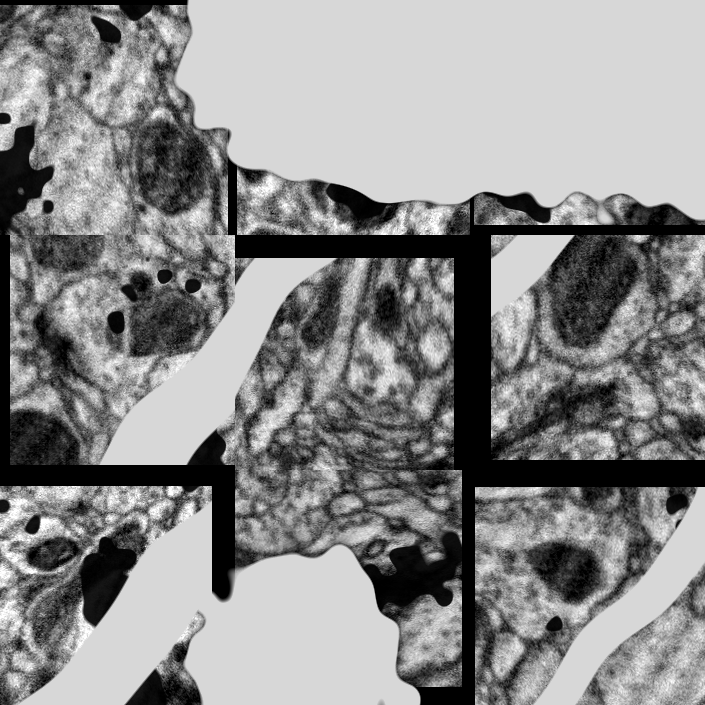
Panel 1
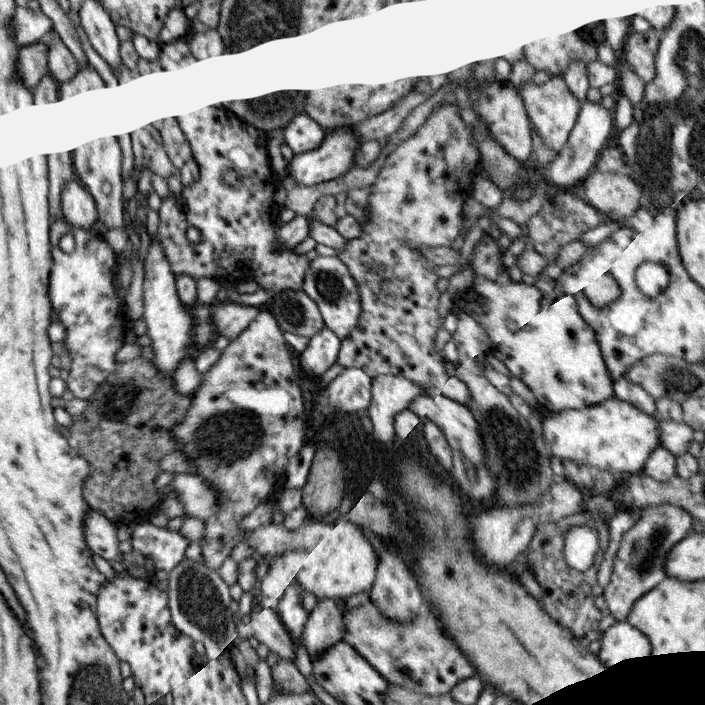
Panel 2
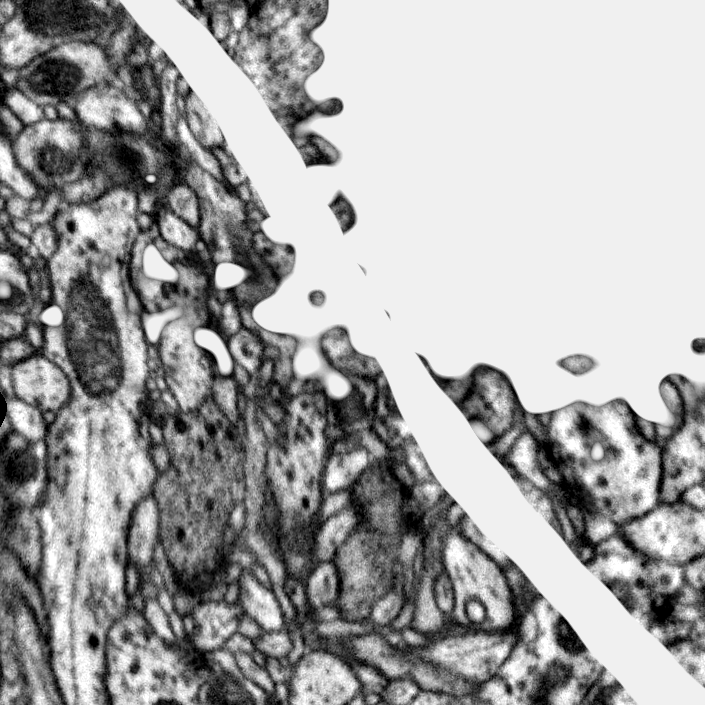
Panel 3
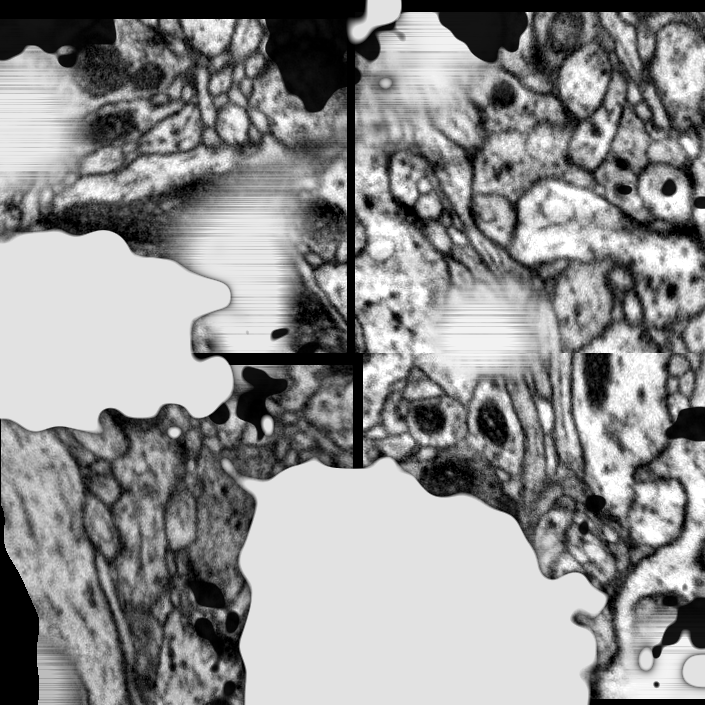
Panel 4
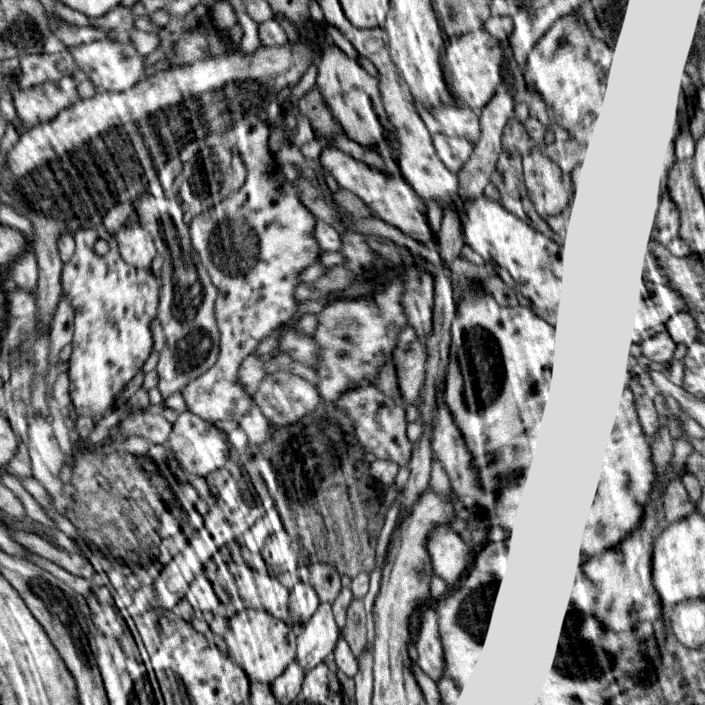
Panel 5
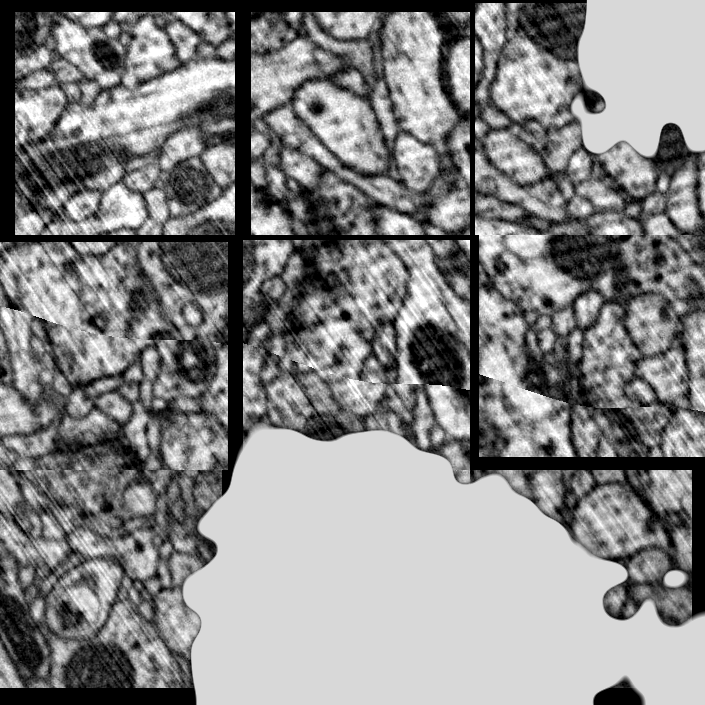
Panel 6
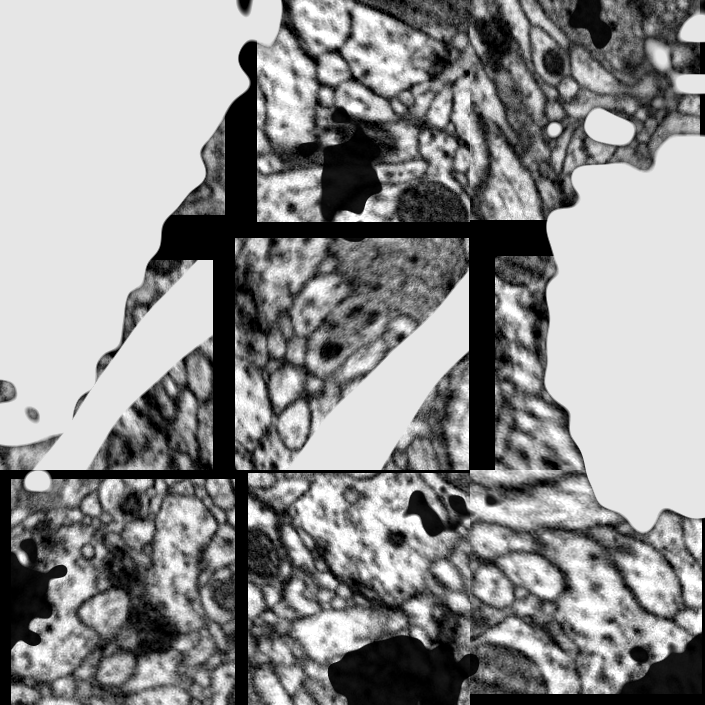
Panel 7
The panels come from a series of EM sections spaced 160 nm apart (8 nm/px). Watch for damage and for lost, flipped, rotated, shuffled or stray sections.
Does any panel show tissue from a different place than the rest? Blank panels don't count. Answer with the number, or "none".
1

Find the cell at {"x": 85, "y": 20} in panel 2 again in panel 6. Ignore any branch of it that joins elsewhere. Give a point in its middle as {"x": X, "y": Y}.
{"x": 101, "y": 59}

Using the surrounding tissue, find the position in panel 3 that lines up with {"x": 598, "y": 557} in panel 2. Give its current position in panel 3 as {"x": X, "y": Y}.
{"x": 570, "y": 680}

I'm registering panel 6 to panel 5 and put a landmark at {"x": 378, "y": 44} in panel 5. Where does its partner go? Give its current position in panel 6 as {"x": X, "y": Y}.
{"x": 358, "y": 51}

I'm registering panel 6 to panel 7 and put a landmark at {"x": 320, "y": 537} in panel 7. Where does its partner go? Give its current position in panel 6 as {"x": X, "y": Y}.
{"x": 28, "y": 303}

